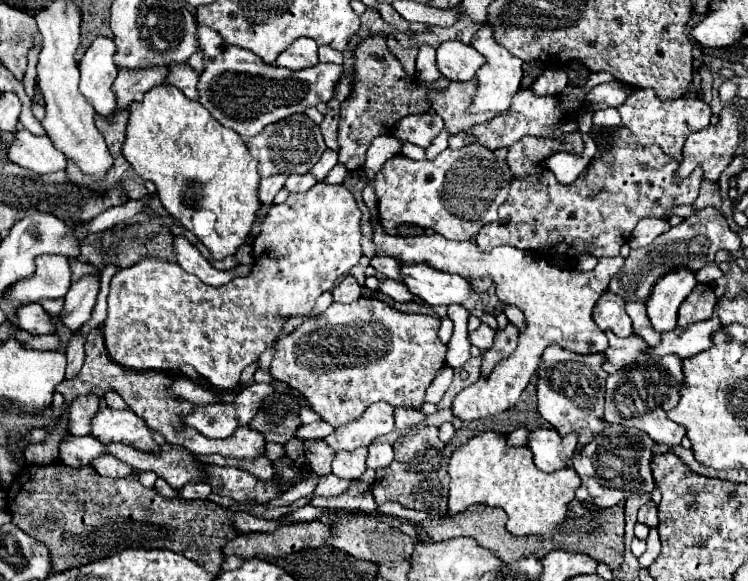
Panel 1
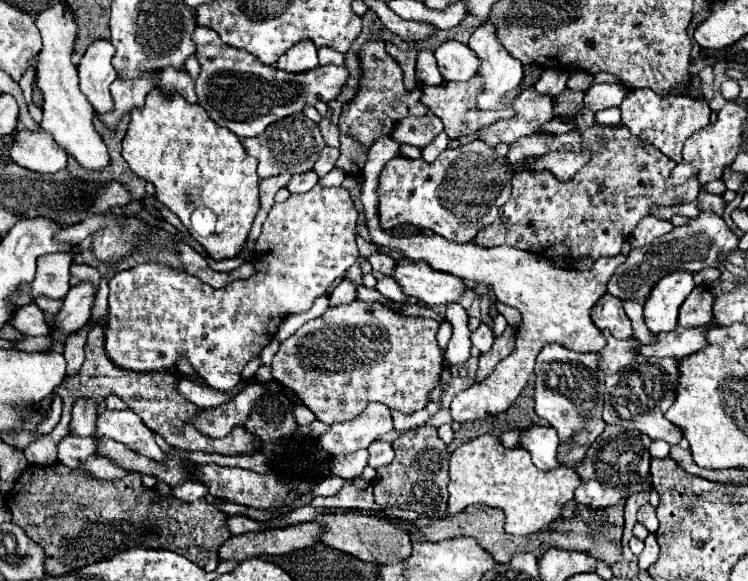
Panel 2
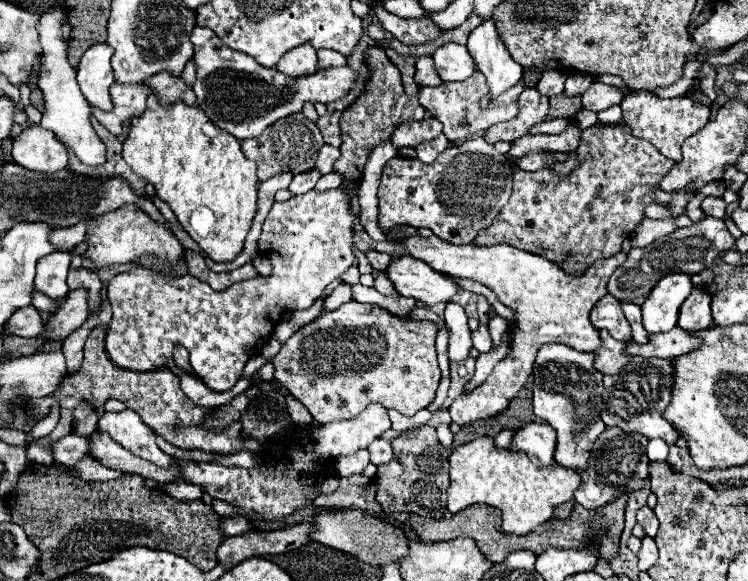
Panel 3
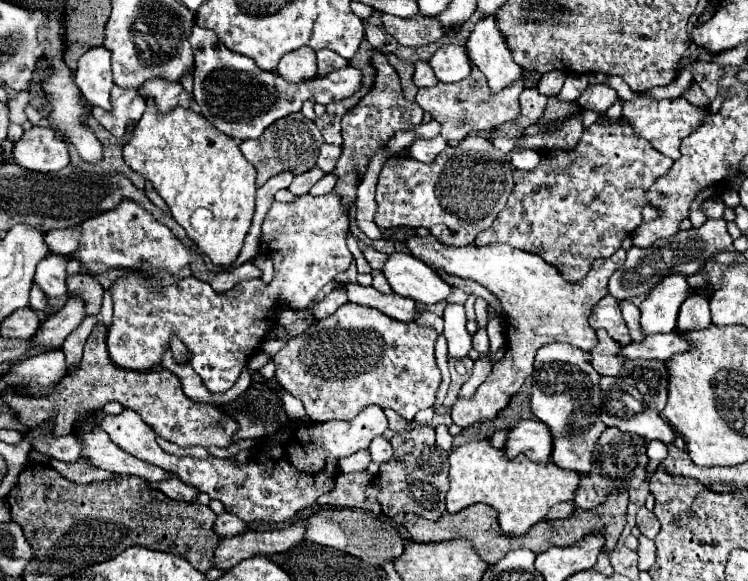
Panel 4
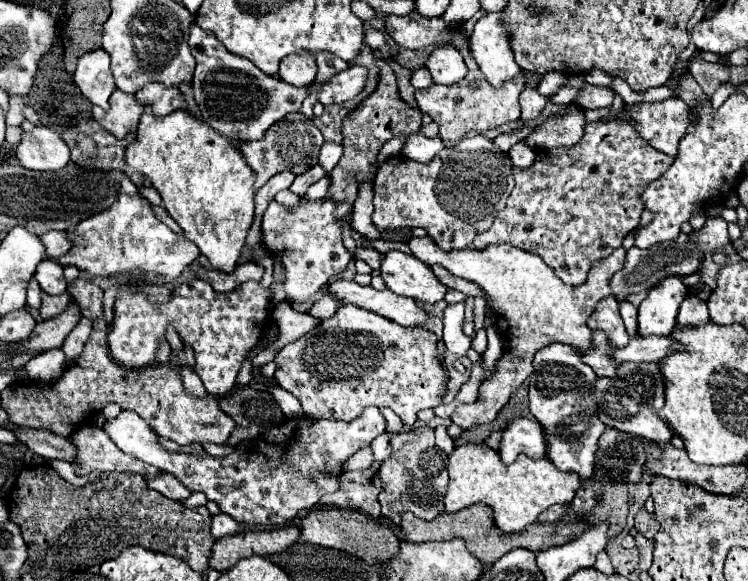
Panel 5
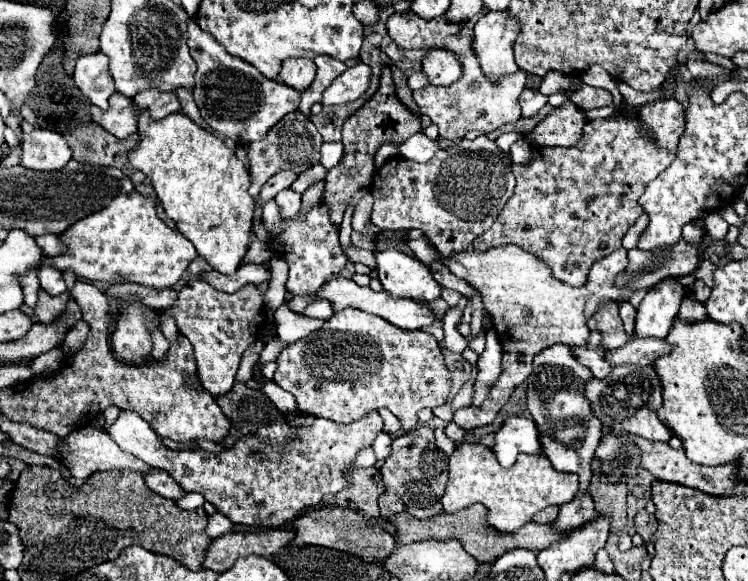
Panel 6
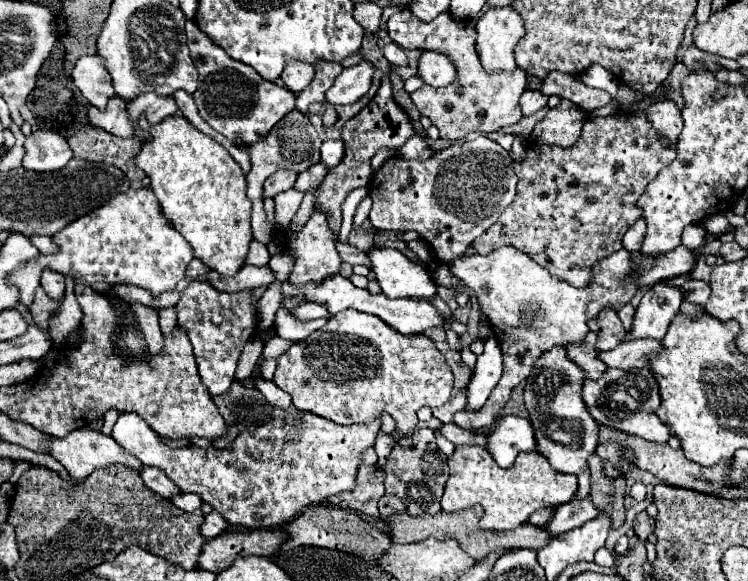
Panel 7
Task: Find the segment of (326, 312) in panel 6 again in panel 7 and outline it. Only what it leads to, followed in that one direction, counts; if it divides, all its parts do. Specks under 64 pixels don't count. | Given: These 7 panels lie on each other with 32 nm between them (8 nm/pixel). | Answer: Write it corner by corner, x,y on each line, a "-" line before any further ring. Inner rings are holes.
306,302
306,304
300,304
300,306
296,306
296,308
292,308
290,310
290,314
292,314
292,318
294,320
298,320
298,322
308,322
308,320
316,320
316,318
328,318
330,314
328,314
328,310
324,308
324,306
320,306
320,304
314,304
314,302

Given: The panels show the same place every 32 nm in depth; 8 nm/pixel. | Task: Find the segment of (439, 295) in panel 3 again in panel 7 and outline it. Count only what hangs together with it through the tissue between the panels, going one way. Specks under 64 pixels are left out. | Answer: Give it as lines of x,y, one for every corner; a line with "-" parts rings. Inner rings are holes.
372,248
366,252
372,262
376,282
388,298
426,300
436,296
436,286
420,264
408,260
394,248

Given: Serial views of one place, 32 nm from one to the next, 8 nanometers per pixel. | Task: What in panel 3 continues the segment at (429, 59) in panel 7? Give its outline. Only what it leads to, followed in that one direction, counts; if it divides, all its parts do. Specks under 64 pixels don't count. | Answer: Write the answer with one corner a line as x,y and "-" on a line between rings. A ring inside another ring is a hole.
454,42
440,46
434,52
432,60
434,60
434,68
436,68
438,76
442,78
442,82
466,80
476,70
474,58
470,56
468,48
454,44

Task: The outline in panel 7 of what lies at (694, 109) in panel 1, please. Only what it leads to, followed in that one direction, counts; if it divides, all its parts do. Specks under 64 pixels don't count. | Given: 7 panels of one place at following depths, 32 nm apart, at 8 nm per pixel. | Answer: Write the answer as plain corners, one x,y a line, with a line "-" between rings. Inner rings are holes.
662,100
656,104
650,104
646,110
648,120
652,122
652,126
670,142
676,144
680,132
682,132
682,116
680,116
680,108
670,102
670,100

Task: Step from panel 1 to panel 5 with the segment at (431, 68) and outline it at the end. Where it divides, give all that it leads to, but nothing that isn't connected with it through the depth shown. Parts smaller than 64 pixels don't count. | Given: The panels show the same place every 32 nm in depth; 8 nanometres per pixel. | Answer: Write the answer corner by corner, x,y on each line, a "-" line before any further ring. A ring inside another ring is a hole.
418,68
418,70
414,70
414,74
412,74
412,78
410,78
410,84
412,84
414,88
428,88
428,86
432,86
434,82
432,82
432,78
428,76
428,70
426,70
426,68

